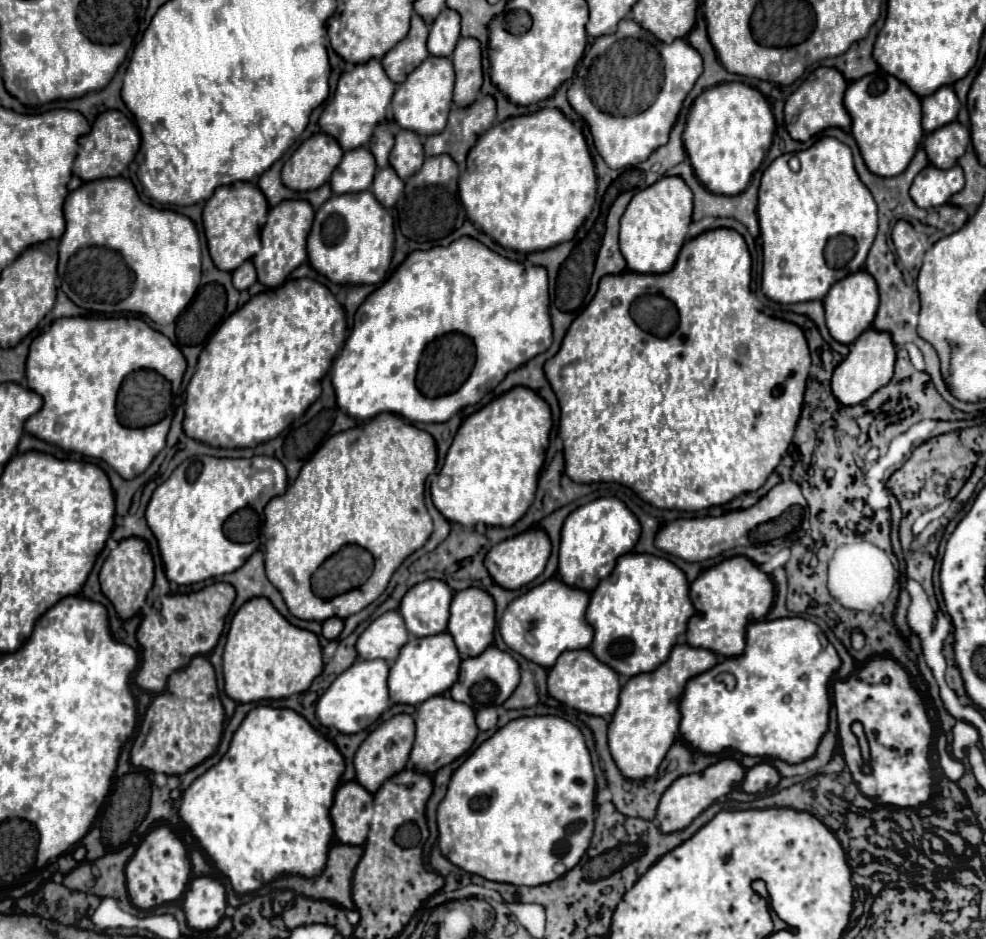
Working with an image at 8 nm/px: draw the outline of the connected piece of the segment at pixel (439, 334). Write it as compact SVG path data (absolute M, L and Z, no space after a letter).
M461 237L447 247L409 253L355 315L359 321L333 363L337 403L355 419L389 411L413 423L443 423L463 407L475 405L509 371L547 351L553 341L545 267L501 257L473 237Z

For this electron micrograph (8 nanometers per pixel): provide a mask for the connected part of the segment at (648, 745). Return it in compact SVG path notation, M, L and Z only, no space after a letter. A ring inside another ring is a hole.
M675 645L669 659L657 667L657 671L635 675L627 681L619 695L619 707L609 723L609 749L627 779L643 779L657 773L663 757L677 739L679 731L679 699L691 677L711 669L717 657L709 649L699 649L691 645Z

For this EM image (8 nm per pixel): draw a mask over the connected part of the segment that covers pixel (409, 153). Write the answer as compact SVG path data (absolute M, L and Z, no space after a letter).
M399 129L395 135L395 145L391 149L391 167L397 171L401 179L411 177L421 169L421 163L425 159L423 143L419 135L413 135L413 131Z

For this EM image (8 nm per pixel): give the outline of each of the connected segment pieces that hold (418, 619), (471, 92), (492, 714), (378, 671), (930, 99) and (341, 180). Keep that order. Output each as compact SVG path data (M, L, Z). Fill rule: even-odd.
M427 579L405 593L399 613L415 637L435 635L447 629L451 599L453 591L445 581Z
M473 37L459 39L451 59L453 59L453 65L455 65L453 101L461 107L467 107L469 103L473 103L477 99L481 83L483 83L479 41L473 39Z
M485 707L485 711L477 711L477 727L481 731L493 729L497 725L497 709L495 707Z
M357 659L349 669L345 669L317 701L317 717L321 725L335 727L341 733L359 733L373 725L381 713L389 707L389 689L387 689L389 665L383 659Z
M941 87L921 101L923 101L923 129L927 133L957 119L959 99L953 87Z
M357 147L357 151L345 151L341 163L331 175L333 193L357 193L371 187L377 171L373 153L367 147Z

